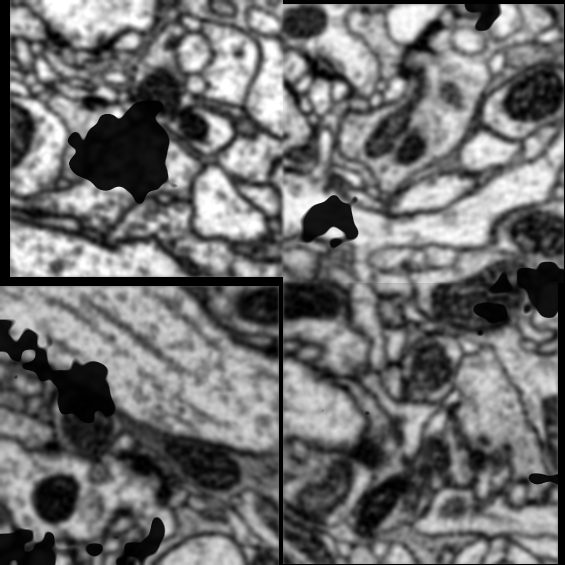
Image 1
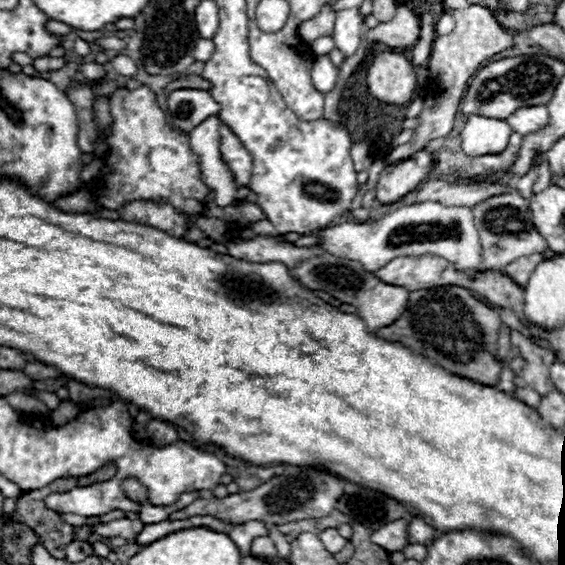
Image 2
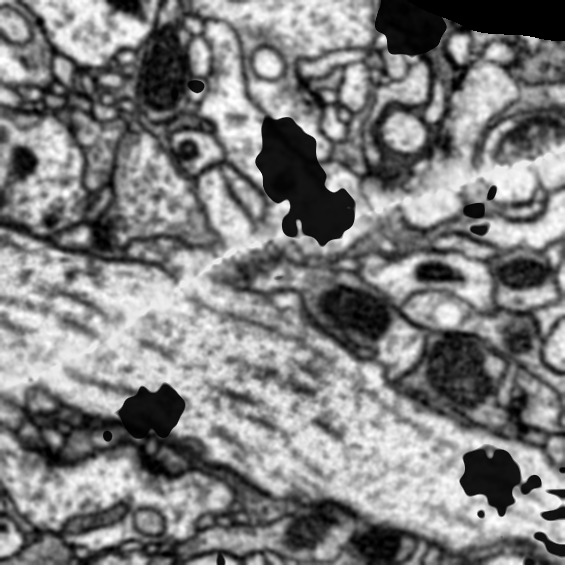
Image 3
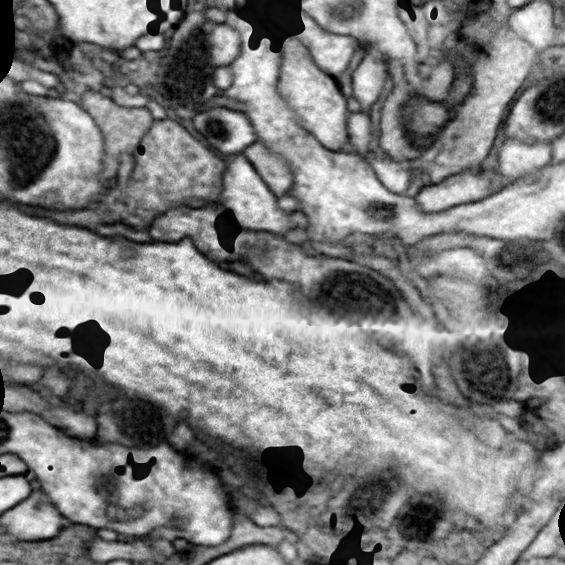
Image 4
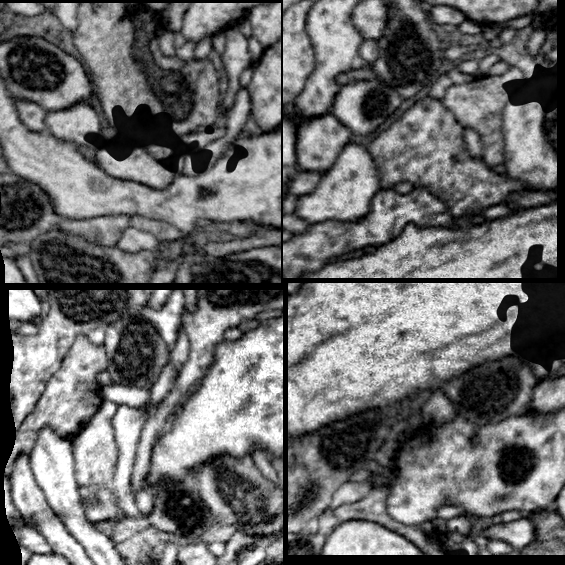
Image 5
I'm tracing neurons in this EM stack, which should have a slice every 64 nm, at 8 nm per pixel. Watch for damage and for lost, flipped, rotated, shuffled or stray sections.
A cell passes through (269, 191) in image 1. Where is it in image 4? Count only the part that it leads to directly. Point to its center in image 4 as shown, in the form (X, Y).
(287, 203)

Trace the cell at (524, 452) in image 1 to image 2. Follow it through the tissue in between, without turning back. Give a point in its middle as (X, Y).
(536, 375)

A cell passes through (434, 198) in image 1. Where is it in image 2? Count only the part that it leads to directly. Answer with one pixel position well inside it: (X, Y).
(395, 182)

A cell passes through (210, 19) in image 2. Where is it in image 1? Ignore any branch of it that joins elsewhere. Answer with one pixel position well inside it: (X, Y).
(194, 53)

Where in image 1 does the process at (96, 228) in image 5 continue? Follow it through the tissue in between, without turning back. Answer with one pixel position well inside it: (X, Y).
(441, 258)

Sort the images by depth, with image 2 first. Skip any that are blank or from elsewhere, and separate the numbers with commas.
2, 3, 4, 5, 1

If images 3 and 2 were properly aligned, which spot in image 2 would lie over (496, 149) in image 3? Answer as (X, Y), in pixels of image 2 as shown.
(483, 86)

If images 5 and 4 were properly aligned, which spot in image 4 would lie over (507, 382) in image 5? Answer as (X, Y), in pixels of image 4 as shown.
(123, 410)

